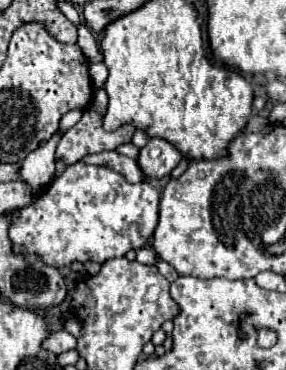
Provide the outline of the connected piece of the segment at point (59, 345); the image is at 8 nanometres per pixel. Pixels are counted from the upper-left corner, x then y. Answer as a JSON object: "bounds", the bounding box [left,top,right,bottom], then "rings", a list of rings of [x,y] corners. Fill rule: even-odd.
{"bounds":[42,330,76,354],"rings":[[[58,330],[58,332],[48,334],[48,338],[42,342],[42,348],[50,350],[54,354],[60,354],[60,352],[72,350],[74,344],[76,344],[76,338],[68,330]]]}

